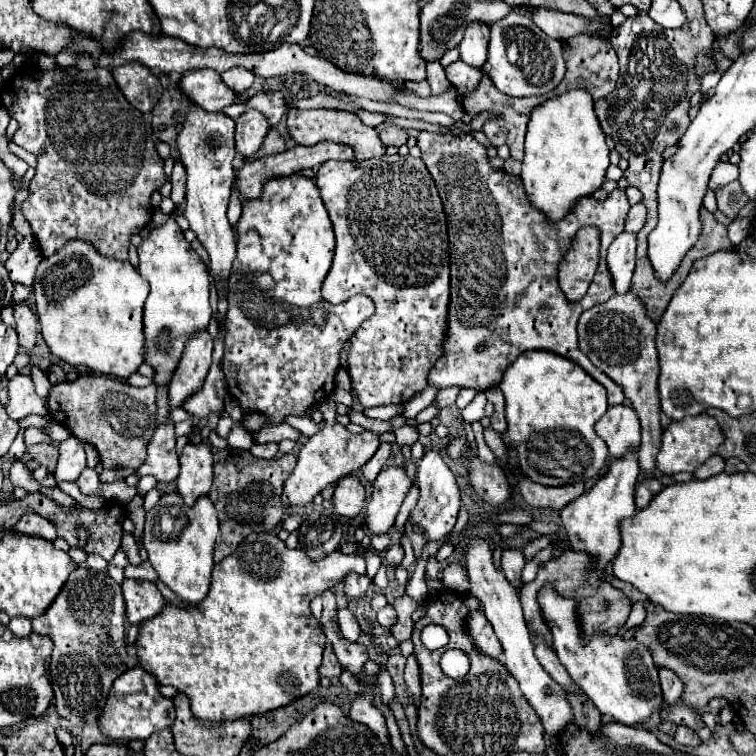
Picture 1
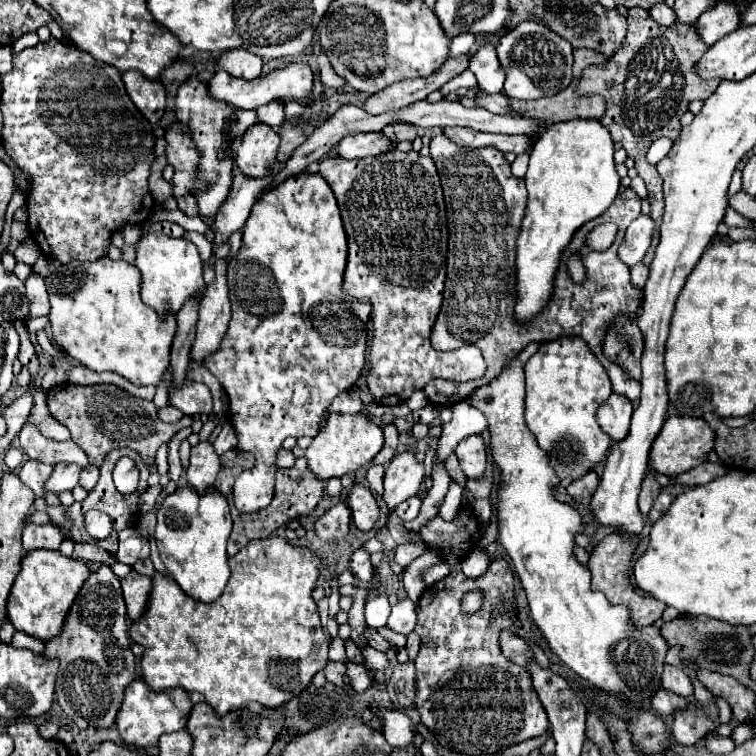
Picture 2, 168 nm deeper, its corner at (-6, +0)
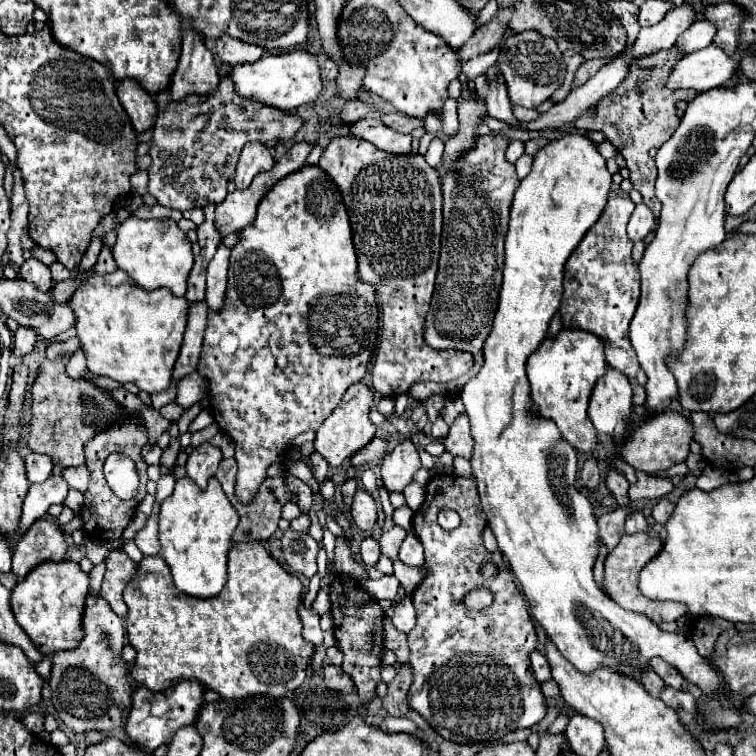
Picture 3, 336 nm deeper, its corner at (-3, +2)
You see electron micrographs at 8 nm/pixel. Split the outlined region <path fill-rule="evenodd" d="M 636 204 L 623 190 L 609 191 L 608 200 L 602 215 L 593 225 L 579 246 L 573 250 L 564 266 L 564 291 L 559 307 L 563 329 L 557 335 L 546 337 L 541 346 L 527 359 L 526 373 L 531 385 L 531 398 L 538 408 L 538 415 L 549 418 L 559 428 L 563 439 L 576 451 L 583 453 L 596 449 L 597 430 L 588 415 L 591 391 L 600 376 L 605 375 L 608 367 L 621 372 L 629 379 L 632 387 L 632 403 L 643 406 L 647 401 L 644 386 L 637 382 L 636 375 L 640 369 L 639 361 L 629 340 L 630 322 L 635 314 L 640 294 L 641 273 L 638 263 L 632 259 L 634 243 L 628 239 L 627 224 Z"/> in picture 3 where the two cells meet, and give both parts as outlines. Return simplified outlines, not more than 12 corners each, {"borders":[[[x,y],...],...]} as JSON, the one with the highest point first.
{"borders":[[[609,191],[564,266],[563,328],[593,332],[608,367],[647,401],[629,340],[641,273]],[[563,328],[527,359],[538,415],[576,451],[598,432],[588,406],[603,340]]]}

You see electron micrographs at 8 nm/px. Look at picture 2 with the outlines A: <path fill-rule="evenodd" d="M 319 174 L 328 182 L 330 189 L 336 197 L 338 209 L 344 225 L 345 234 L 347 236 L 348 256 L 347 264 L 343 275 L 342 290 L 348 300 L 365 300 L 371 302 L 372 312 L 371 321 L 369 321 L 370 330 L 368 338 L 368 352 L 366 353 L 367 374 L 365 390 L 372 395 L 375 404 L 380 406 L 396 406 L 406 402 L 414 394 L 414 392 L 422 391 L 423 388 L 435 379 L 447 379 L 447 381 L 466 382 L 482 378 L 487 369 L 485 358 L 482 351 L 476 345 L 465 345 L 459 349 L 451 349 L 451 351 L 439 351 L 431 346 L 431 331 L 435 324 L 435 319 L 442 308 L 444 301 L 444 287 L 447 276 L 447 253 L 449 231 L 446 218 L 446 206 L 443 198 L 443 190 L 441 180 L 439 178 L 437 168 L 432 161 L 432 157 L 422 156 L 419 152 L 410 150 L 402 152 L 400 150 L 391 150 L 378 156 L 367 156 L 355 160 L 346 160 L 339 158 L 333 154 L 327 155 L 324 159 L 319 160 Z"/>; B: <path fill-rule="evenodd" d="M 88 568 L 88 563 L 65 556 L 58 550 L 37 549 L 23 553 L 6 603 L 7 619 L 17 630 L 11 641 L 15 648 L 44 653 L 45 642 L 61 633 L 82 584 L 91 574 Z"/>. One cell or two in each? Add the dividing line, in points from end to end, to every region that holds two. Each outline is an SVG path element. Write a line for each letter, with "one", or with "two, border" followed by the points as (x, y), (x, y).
A: one
B: two, border (17, 631), (28, 633), (44, 643)

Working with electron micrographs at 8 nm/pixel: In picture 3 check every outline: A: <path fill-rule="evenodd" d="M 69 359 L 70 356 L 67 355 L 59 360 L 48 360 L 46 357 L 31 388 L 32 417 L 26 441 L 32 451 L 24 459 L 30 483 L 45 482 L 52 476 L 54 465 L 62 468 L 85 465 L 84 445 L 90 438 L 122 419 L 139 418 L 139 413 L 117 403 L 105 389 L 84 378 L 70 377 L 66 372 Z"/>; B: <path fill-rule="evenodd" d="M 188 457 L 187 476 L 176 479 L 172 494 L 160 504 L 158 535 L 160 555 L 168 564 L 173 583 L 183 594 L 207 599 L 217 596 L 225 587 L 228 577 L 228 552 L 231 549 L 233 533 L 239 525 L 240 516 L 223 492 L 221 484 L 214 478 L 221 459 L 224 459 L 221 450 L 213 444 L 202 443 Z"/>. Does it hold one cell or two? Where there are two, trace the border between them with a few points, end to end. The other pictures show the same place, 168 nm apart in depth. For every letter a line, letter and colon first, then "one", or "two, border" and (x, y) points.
A: two, border (31, 451), (44, 453), (52, 461), (53, 465)
B: two, border (186, 476), (190, 477), (201, 488), (205, 487), (208, 480), (213, 477)

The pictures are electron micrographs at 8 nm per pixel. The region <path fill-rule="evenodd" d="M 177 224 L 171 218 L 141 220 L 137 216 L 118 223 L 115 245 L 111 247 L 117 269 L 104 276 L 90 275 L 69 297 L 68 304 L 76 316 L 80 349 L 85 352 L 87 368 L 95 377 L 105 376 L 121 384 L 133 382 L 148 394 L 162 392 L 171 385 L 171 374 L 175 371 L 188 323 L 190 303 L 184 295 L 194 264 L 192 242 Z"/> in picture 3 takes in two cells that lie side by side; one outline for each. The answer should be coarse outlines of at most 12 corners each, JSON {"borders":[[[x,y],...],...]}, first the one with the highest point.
{"borders":[[[171,218],[118,223],[117,269],[184,297],[192,242]],[[123,270],[69,297],[95,377],[169,388],[190,303]]]}

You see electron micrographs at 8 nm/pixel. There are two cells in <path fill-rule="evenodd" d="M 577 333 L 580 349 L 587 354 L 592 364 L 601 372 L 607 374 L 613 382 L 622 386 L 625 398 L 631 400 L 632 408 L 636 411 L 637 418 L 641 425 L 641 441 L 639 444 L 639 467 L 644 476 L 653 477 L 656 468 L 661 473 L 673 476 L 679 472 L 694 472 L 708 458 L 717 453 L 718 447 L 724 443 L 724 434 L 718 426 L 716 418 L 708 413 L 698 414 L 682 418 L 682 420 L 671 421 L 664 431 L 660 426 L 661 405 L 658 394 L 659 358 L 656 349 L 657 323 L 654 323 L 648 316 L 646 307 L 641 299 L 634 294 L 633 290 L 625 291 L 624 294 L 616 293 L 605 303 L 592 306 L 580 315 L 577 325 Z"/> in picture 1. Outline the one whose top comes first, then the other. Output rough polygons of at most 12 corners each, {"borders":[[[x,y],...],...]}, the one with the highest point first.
{"borders":[[[631,289],[581,314],[580,349],[622,386],[653,477],[663,434],[657,323]],[[708,413],[671,421],[656,468],[694,472],[724,443]]]}

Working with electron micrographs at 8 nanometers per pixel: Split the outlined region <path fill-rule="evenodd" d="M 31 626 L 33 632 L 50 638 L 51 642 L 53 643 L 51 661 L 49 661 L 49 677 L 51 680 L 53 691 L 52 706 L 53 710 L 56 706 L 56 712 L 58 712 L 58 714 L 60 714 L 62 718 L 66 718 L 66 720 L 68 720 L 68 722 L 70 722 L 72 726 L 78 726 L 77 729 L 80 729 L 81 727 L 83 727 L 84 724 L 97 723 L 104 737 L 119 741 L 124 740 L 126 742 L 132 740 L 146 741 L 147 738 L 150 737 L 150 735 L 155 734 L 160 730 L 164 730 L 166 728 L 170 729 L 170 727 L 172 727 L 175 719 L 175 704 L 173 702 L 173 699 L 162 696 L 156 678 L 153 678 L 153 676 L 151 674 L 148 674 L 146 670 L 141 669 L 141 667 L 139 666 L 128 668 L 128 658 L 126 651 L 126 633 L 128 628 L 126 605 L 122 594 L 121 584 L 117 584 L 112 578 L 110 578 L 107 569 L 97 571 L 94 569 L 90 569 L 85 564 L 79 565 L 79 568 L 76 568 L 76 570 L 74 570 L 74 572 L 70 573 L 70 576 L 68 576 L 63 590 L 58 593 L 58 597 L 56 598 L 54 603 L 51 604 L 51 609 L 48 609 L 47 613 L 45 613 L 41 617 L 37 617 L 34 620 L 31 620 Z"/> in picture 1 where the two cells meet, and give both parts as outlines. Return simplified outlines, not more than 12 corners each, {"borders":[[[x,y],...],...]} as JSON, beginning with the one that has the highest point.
{"borders":[[[79,565],[33,632],[53,710],[97,723],[128,668],[126,605]],[[127,668],[98,726],[113,740],[146,741],[172,727],[173,699]]]}

